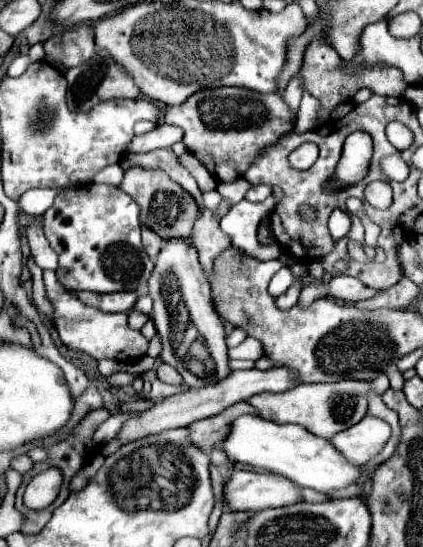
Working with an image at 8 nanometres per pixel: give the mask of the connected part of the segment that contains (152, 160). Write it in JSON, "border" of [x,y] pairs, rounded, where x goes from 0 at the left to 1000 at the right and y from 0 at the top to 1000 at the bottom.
{"border":[[[366,272],[352,280],[305,280],[286,294],[286,305],[305,309],[310,302],[329,302],[343,309],[385,309],[409,331],[418,331],[437,349],[447,349],[466,364],[470,378],[480,378],[475,375],[475,349],[470,349],[461,327],[447,320],[447,313],[437,313],[437,305],[428,305],[418,283],[404,272]]]}

